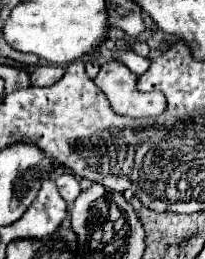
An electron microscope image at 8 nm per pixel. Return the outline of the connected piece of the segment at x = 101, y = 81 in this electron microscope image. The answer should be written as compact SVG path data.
M119 61L101 65L93 83L107 95L115 113L131 117L155 117L165 111L167 103L160 92L141 93L135 87L137 77Z

